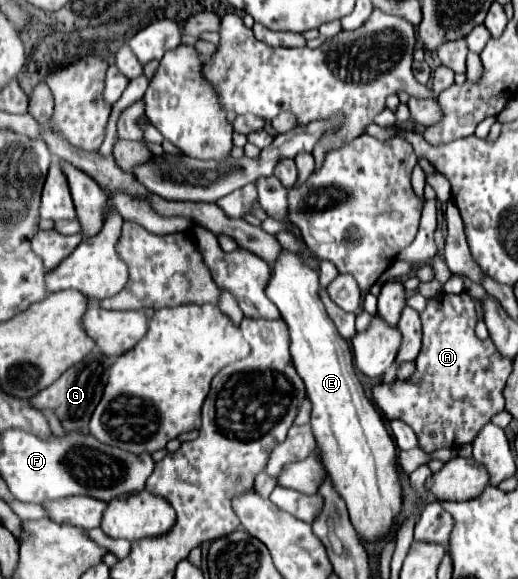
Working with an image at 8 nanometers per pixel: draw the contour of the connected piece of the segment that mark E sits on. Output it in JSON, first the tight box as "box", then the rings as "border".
{"box":[266,251,402,543],"border":[[[282,251],[278,261],[272,263],[272,269],[266,295],[280,309],[290,329],[290,353],[312,401],[312,433],[320,447],[324,467],[334,491],[348,507],[356,533],[368,543],[384,541],[402,511],[396,445],[384,427],[382,415],[370,403],[354,373],[354,359],[346,339],[338,335],[320,301],[318,273],[290,251]]]}

